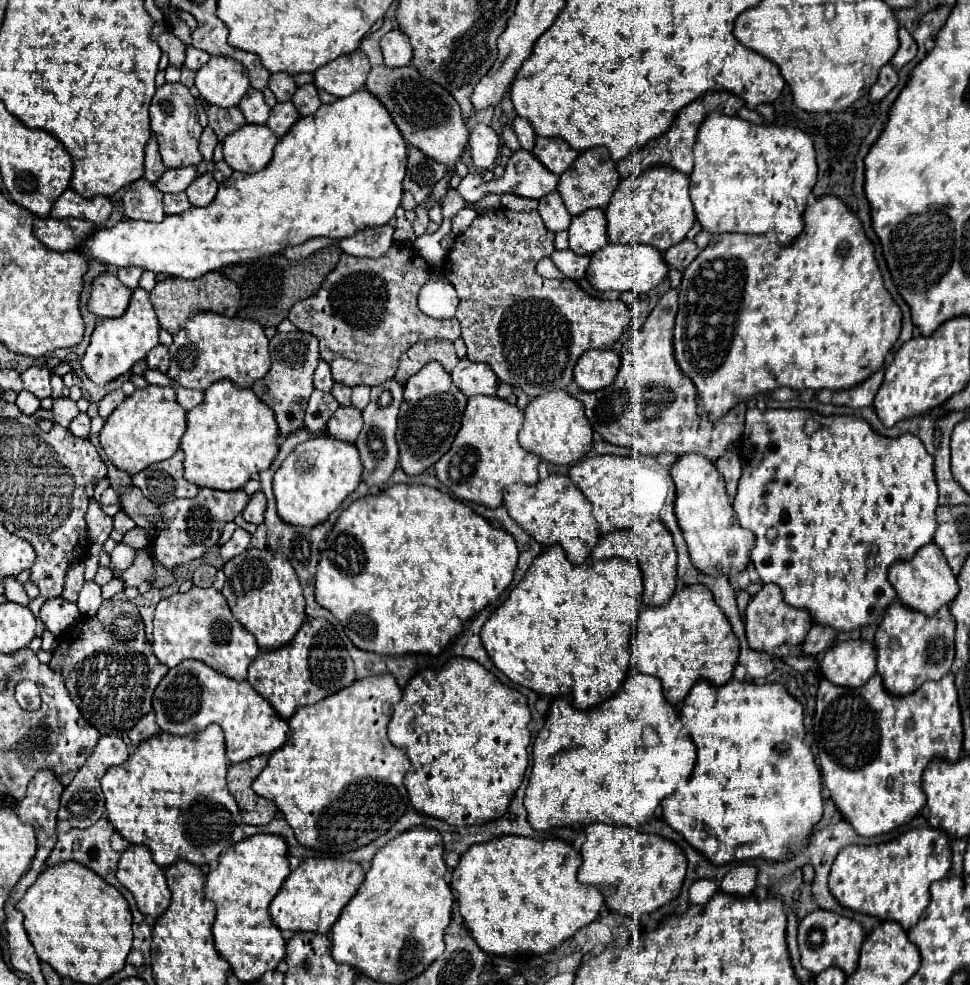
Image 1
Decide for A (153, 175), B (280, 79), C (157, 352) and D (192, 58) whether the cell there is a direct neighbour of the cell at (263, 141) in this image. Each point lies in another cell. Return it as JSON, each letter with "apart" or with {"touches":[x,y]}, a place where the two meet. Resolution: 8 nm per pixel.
{"A":"apart","B":"apart","C":"apart","D":"apart"}

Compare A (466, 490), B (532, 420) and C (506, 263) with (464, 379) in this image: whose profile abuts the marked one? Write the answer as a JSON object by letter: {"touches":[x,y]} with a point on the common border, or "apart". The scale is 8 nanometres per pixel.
{"A":{"touches":[482,394]},"B":"apart","C":{"touches":[487,365]}}

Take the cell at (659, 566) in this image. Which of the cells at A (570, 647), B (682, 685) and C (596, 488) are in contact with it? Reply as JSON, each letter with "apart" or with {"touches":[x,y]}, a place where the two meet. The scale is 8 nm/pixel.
{"A":{"touches":[620,558]},"B":{"touches":[661,604]},"C":{"touches":[629,522]}}

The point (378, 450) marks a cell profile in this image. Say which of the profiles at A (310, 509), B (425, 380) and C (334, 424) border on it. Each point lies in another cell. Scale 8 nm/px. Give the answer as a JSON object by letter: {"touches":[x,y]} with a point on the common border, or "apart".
{"A":{"touches":[360,461]},"B":{"touches":[397,425]},"C":{"touches":[361,428]}}

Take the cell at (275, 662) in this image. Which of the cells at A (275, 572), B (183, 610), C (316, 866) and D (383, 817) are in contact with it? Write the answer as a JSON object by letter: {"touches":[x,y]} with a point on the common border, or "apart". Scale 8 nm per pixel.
{"A":{"touches":[289,642]},"B":{"touches":[250,663]},"C":"apart","D":{"touches":[320,700]}}

